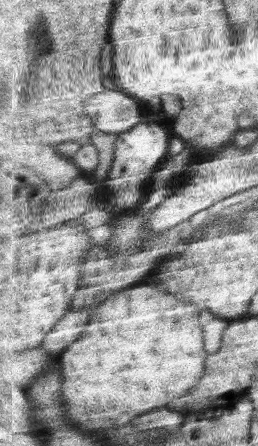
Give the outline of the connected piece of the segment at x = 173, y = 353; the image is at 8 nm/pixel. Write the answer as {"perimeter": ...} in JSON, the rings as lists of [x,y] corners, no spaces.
{"perimeter":[[[143,285],[143,287],[127,287],[119,292],[111,294],[107,298],[107,303],[92,317],[87,329],[80,335],[80,338],[71,347],[62,353],[61,364],[64,372],[64,385],[61,395],[63,405],[68,411],[70,422],[87,425],[91,421],[113,421],[121,415],[133,415],[139,418],[140,415],[148,414],[150,411],[159,410],[160,407],[168,406],[173,400],[182,398],[191,390],[200,385],[200,381],[205,377],[208,370],[208,359],[210,353],[207,350],[207,335],[204,327],[207,323],[201,321],[201,313],[195,305],[181,301],[179,297],[167,293],[164,287],[158,285]]]}

